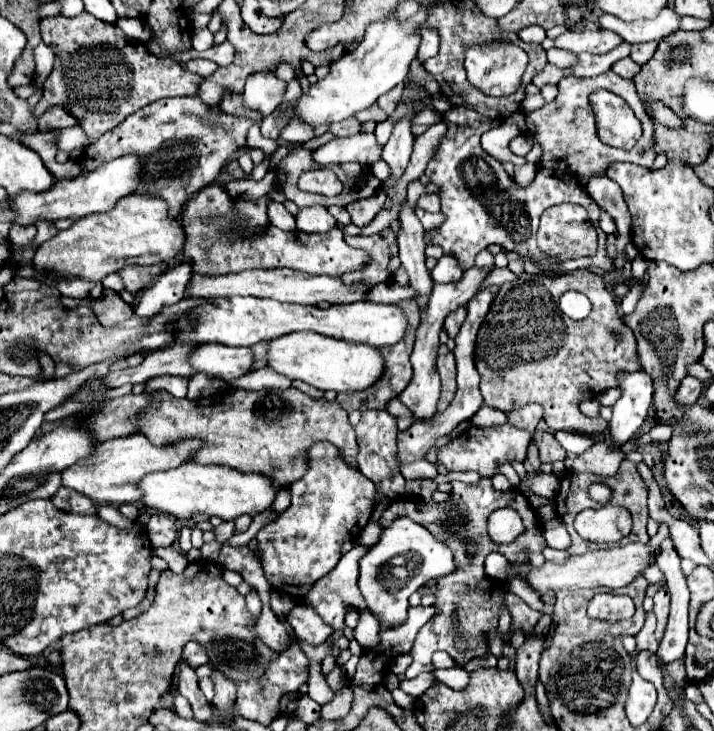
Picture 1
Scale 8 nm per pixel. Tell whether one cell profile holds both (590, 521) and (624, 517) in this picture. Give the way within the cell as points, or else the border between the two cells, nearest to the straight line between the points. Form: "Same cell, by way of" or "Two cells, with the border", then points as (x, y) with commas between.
Same cell, by way of (615, 512)

